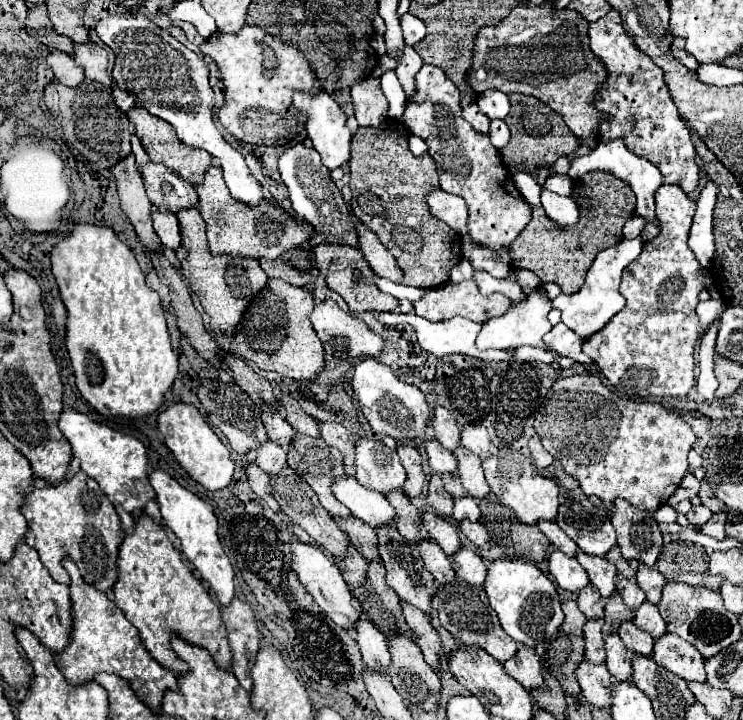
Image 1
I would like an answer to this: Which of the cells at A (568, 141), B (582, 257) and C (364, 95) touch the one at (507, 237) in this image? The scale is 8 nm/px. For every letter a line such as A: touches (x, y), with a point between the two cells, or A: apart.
A: touches (501, 157)
B: touches (523, 229)
C: touches (382, 93)

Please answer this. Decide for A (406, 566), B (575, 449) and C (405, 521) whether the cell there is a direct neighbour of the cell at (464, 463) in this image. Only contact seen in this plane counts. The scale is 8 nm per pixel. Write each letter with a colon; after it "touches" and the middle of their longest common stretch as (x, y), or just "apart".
A: apart
B: apart
C: apart

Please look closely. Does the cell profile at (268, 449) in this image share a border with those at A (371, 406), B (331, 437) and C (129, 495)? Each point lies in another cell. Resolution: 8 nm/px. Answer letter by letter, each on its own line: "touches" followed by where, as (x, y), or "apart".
A: apart
B: apart
C: apart

